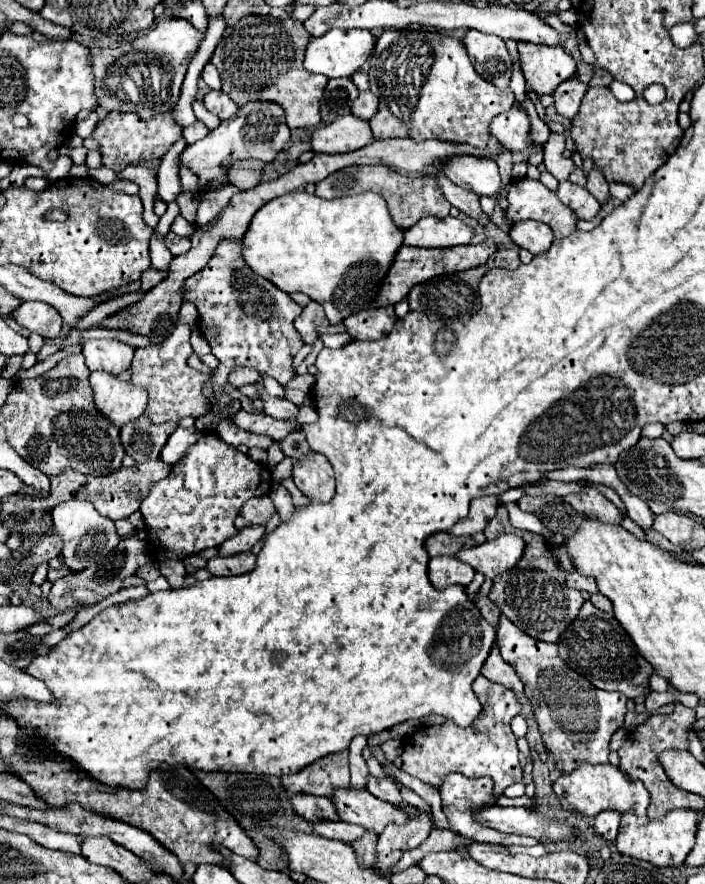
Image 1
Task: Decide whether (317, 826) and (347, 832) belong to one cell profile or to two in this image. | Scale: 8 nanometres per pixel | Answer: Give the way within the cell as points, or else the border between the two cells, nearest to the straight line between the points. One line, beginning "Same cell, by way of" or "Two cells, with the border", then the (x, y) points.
Same cell, by way of (340, 829)

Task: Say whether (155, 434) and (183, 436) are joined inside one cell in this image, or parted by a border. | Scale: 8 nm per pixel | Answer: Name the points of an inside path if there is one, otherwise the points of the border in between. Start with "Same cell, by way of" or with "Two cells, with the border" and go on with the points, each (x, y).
Two cells, with the border (160, 458), (160, 453), (168, 437), (179, 426)

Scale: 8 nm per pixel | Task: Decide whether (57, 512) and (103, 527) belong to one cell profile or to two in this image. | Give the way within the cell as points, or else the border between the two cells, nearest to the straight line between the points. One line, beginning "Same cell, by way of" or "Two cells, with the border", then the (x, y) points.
Same cell, by way of (80, 512)

